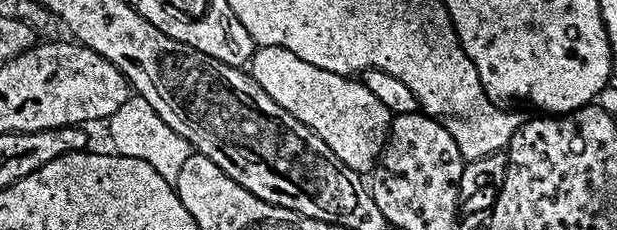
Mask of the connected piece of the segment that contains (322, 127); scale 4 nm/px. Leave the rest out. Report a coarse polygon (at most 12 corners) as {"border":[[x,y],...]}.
{"border":[[258,46],[248,73],[360,175],[392,115],[354,76]]}

